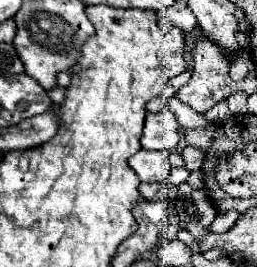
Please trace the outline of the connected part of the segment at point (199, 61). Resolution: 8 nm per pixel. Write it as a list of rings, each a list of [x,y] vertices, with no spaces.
[[[201,37],[193,49],[191,81],[177,91],[177,99],[197,113],[205,113],[237,91],[241,91],[241,85],[229,79],[229,59],[225,59],[209,39]]]

